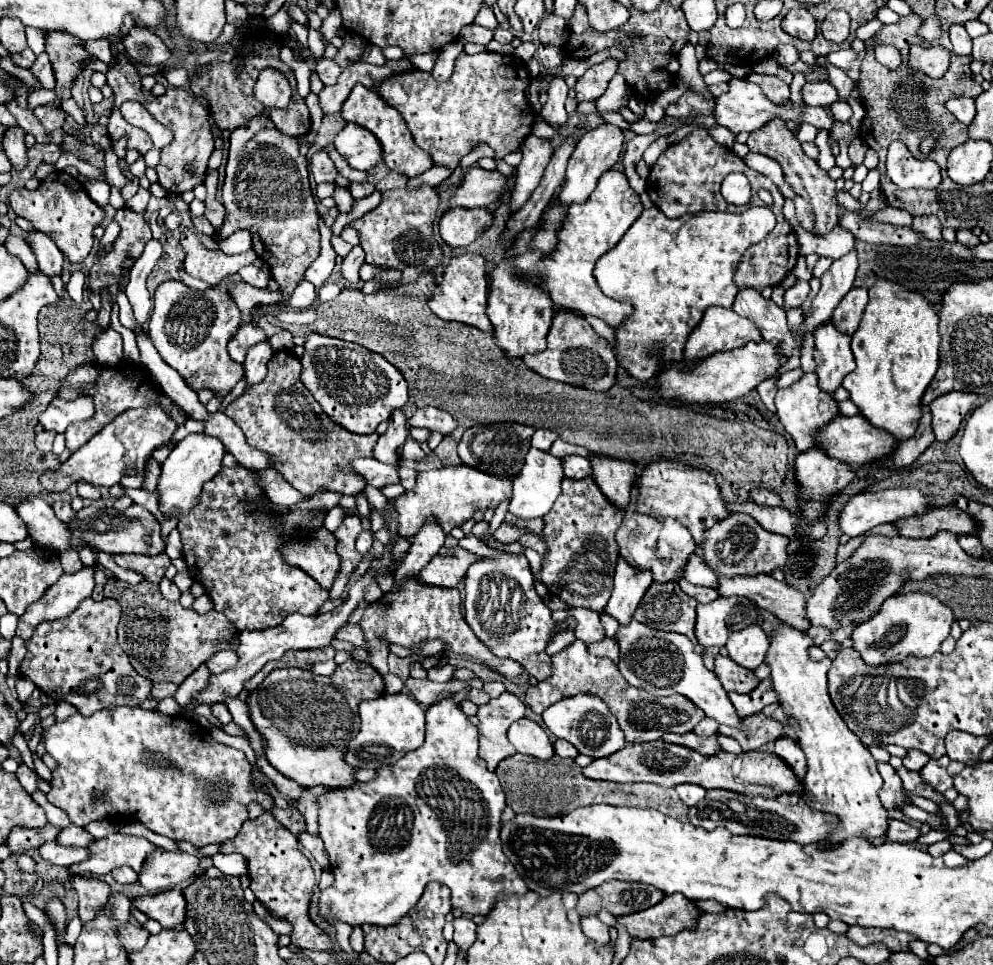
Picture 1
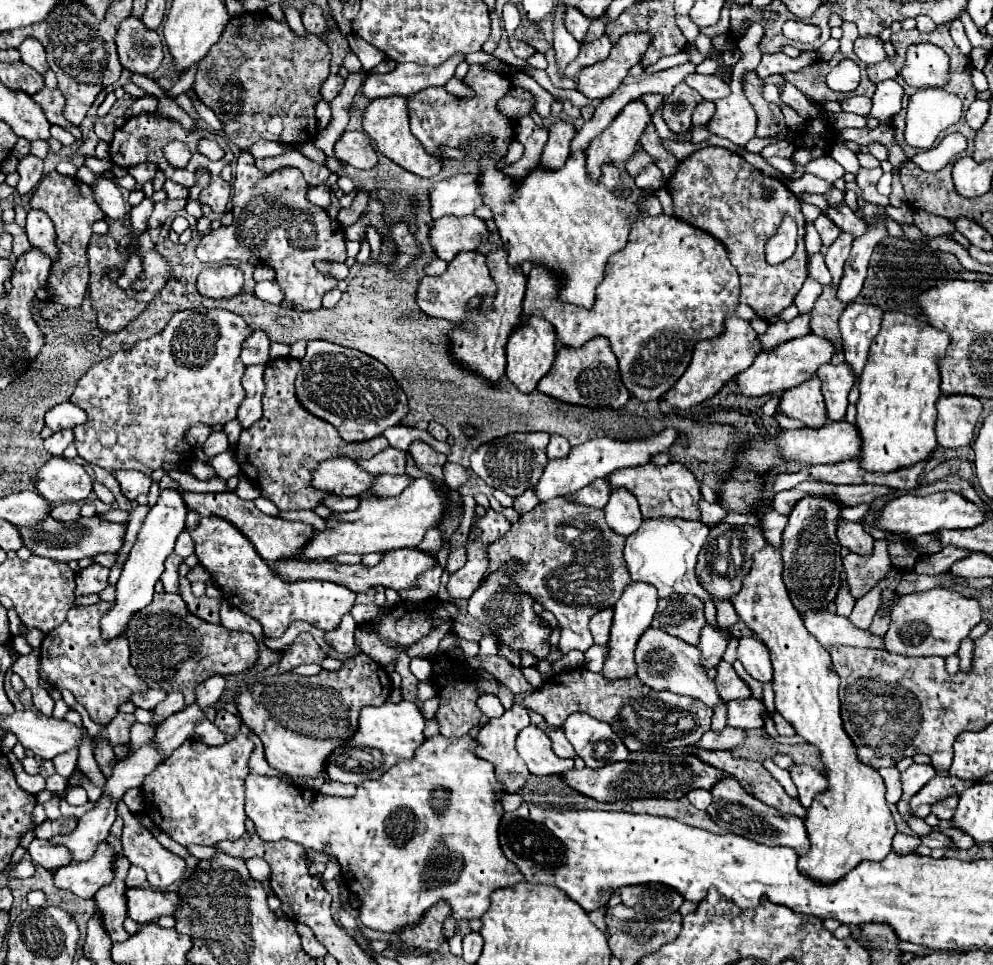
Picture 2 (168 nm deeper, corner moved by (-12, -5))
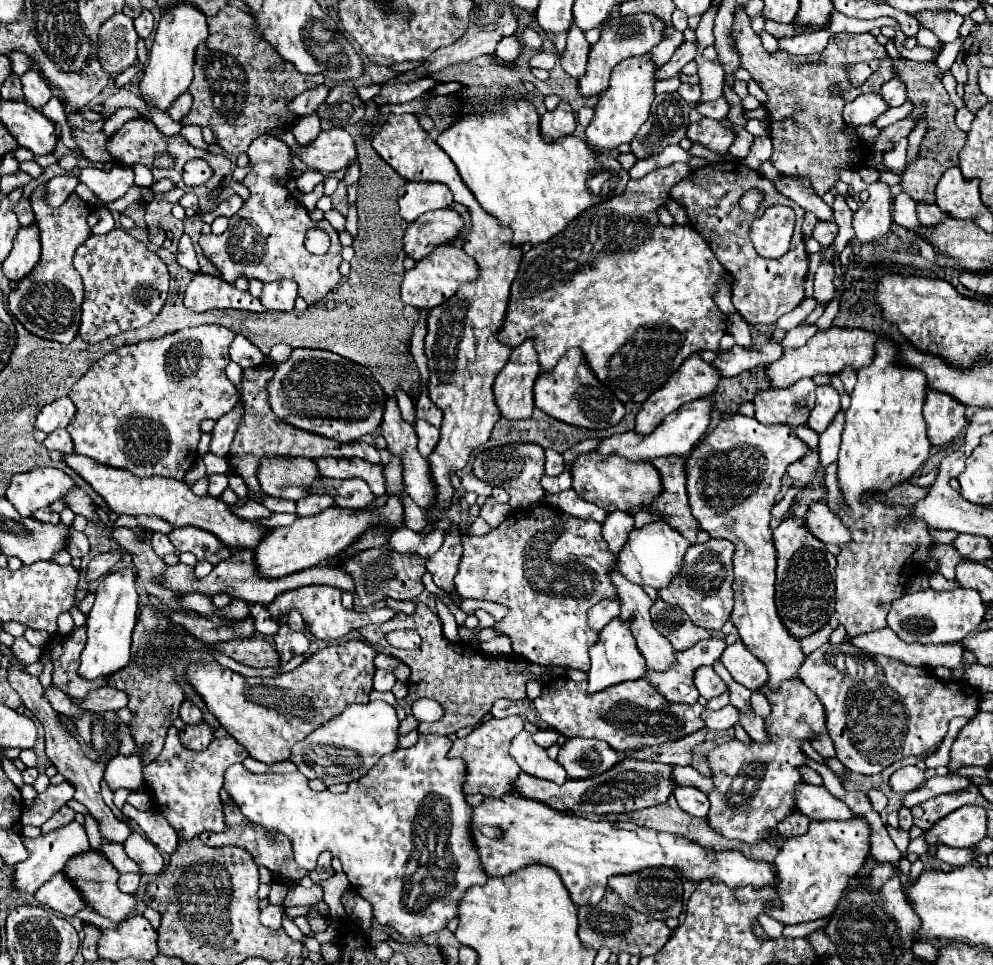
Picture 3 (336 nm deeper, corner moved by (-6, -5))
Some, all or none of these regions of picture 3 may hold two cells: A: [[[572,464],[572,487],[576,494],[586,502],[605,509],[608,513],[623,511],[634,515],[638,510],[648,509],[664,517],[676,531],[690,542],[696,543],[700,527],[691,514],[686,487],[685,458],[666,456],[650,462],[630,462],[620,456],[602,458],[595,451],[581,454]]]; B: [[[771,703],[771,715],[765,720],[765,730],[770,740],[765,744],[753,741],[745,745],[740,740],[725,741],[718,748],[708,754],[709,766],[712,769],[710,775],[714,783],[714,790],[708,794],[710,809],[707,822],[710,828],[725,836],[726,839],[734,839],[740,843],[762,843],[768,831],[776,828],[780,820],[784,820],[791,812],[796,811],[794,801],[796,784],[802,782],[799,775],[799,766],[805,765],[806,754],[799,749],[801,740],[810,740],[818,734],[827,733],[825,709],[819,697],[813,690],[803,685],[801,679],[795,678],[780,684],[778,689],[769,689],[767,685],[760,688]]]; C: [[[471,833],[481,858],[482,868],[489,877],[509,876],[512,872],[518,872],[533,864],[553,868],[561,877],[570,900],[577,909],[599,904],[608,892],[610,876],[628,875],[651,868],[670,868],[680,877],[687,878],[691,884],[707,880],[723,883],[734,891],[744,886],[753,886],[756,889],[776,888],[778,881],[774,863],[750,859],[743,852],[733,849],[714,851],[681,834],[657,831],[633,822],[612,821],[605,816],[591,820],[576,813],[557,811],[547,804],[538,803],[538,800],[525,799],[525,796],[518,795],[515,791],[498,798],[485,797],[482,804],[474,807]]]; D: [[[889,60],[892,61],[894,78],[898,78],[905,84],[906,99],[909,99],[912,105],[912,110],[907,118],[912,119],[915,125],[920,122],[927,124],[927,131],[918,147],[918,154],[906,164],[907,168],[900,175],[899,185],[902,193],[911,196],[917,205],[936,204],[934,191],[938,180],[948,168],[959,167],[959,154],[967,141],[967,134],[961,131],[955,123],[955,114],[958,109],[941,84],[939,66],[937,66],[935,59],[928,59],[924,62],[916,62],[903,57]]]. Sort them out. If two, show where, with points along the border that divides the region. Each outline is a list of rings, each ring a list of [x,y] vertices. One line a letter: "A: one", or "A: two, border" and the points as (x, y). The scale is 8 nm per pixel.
A: two, border (652, 462), (660, 473), (662, 487), (660, 493), (652, 501), (650, 509)
B: one
C: one
D: one

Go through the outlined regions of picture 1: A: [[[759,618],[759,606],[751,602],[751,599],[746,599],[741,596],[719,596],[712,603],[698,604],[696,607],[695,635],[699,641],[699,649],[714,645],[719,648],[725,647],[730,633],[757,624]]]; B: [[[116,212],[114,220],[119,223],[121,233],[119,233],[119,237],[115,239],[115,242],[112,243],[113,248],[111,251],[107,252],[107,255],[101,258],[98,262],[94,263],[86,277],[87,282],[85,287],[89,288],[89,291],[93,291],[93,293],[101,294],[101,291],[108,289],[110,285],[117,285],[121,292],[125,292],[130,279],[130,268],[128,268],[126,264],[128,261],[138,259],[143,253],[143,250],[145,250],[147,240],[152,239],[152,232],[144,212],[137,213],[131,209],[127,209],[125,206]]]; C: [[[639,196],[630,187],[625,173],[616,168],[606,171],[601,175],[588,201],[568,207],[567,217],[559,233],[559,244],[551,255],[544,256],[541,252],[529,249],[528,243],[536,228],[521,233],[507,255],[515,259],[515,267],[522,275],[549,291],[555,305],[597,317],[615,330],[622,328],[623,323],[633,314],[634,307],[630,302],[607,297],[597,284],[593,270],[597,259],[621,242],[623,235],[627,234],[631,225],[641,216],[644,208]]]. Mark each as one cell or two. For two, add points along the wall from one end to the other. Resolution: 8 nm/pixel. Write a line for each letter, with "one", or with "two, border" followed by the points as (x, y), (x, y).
A: one
B: one
C: one

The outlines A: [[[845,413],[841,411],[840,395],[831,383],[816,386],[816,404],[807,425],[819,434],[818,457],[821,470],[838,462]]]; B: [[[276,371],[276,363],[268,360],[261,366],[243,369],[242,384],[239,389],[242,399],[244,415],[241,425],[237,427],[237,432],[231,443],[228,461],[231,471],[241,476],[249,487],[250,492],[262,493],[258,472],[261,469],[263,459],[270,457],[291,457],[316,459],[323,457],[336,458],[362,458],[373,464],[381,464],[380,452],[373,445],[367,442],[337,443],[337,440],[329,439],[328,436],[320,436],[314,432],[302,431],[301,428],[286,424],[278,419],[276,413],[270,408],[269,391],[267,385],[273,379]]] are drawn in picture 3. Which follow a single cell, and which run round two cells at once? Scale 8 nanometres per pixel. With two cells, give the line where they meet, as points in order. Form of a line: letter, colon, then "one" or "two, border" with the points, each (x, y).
A: two, border (840, 412), (832, 418), (819, 435)
B: one

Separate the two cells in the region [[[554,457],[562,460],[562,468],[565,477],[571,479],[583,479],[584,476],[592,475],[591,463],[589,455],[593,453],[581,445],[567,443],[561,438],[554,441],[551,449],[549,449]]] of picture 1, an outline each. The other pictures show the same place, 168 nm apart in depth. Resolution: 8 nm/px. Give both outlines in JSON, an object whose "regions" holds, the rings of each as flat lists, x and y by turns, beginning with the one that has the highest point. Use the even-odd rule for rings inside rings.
{"regions":[[[557,438,554,441,551,449,549,449,549,453,551,453,554,457,562,458,565,455,581,455,581,457,585,457,589,459,589,455,593,453,589,451,589,449,585,449,585,447,581,447,581,445,574,445,573,443,567,443,561,438]],[[565,455,561,460,565,477,583,479,584,476,592,475,589,459,581,457,581,455]]]}

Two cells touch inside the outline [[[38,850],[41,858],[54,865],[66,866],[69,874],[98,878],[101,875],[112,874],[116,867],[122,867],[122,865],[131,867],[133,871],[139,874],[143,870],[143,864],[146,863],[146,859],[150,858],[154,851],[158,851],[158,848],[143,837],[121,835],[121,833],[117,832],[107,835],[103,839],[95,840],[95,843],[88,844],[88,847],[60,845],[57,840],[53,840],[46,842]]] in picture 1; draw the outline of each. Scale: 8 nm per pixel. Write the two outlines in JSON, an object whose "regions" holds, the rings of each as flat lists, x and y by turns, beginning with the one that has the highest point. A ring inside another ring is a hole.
{"regions":[[[113,833,103,839,88,844,89,859,75,866,68,866,69,874,85,875,98,878,98,876,112,874,116,867,122,865,131,867,136,873,141,873,146,859,150,858,157,846,143,837]],[[57,840,46,842,38,850,41,858,54,865,66,867,75,866,90,856,88,847,60,845]]]}

